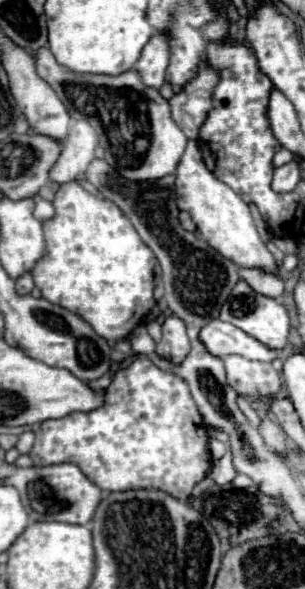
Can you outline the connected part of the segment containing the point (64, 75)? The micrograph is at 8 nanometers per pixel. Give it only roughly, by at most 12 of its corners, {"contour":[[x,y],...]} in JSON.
{"contour":[[34,53],[70,117],[138,183],[176,171],[188,139],[134,69],[116,77]]}

